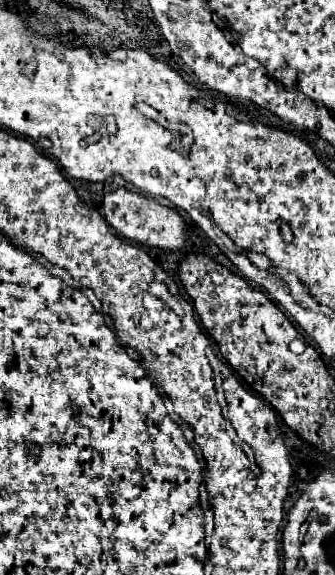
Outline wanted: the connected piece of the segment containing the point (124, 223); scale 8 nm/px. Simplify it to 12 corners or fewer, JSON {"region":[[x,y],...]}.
{"region":[[118,187],[104,195],[108,225],[166,251],[188,247],[176,209]]}

